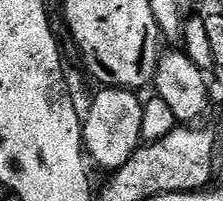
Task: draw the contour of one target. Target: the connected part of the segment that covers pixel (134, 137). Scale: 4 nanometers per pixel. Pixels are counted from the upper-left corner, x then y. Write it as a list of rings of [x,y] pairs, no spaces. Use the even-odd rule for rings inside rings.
[[[115,88],[97,89],[96,99],[88,106],[88,114],[82,118],[82,133],[84,136],[84,149],[87,157],[92,158],[98,165],[104,169],[104,172],[114,172],[118,168],[122,168],[122,164],[126,164],[126,160],[130,160],[130,156],[134,156],[134,152],[140,149],[142,139],[142,116],[144,110],[144,102],[141,95],[135,90],[118,90]]]

